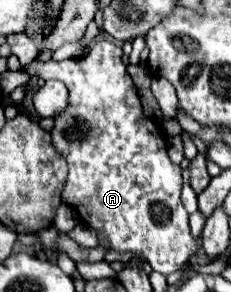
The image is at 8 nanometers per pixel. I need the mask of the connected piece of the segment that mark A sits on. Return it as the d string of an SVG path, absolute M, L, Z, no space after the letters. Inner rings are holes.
M102 39L102 41L98 41L98 43L90 49L90 53L88 53L86 57L82 57L82 59L66 59L66 61L60 61L60 63L56 63L56 61L40 61L40 59L38 59L38 61L34 61L34 63L30 61L30 63L24 65L22 69L30 76L37 75L44 80L60 79L60 81L66 83L66 87L68 87L68 91L70 91L70 105L68 105L66 111L62 111L62 113L54 119L56 125L54 125L54 129L52 129L54 147L56 147L58 153L68 161L68 169L70 169L66 187L64 187L64 191L62 191L62 199L64 199L70 207L76 209L76 213L80 215L80 219L82 219L88 227L92 227L92 229L96 229L96 231L106 231L106 235L108 235L110 245L112 245L114 251L140 251L140 253L146 255L146 259L148 259L148 263L150 263L150 267L152 267L154 271L158 271L158 273L162 273L162 275L170 275L170 273L178 271L186 261L190 261L190 257L196 253L196 247L198 247L198 243L196 243L196 241L192 239L192 235L190 235L188 213L186 213L186 209L182 207L182 201L180 201L182 171L180 171L178 165L174 165L174 163L168 159L168 153L166 153L166 139L164 139L162 129L160 129L152 119L148 119L148 117L142 115L142 105L140 105L140 97L138 97L136 85L134 85L132 77L128 75L126 65L122 63L120 57L122 57L122 49L120 49L118 45L114 45L114 43Z

